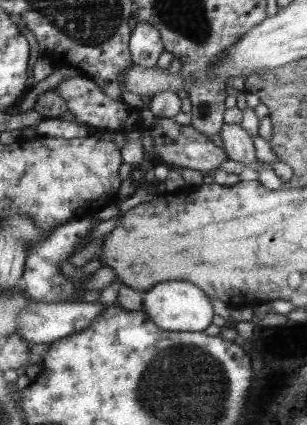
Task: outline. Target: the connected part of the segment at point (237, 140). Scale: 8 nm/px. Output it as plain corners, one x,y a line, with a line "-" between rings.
222,123
218,135
222,140
228,160
236,161
236,163
246,167
256,159
252,138
239,124

